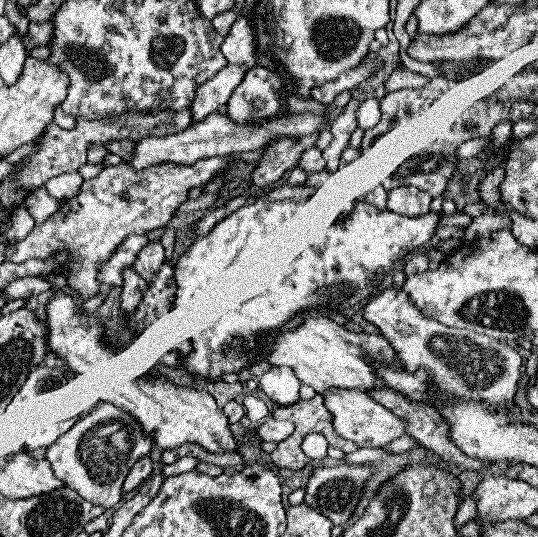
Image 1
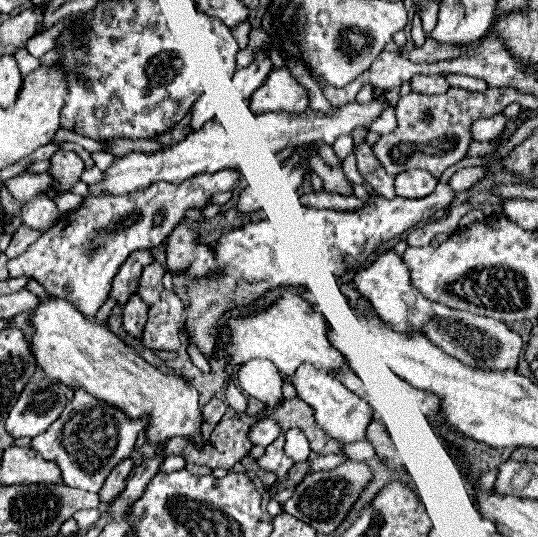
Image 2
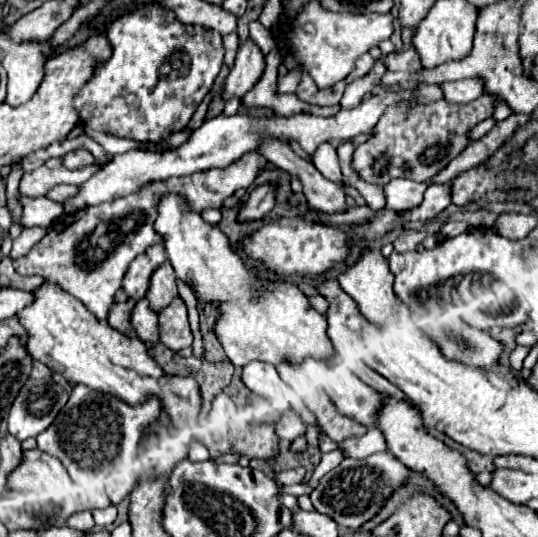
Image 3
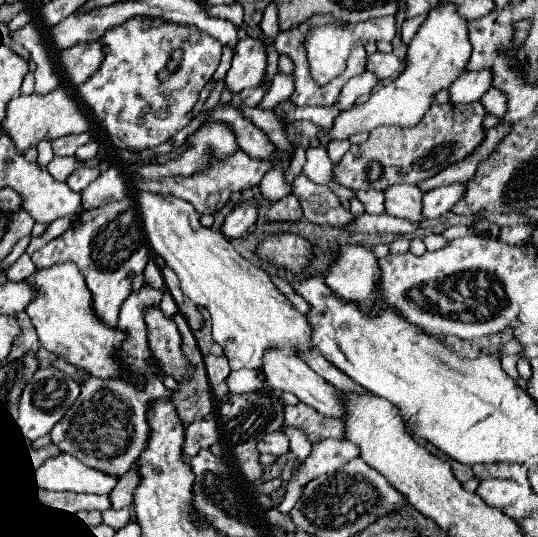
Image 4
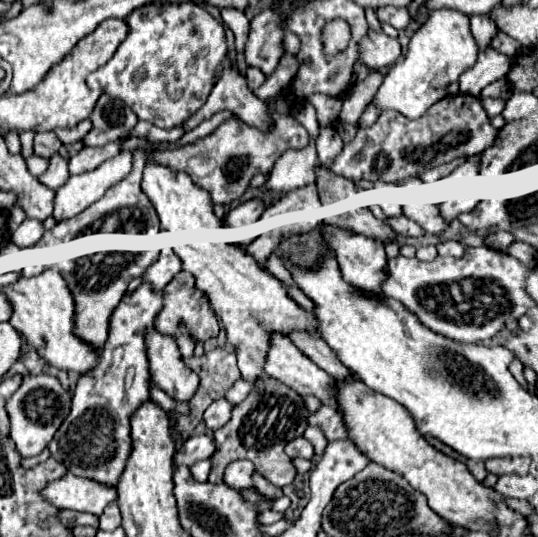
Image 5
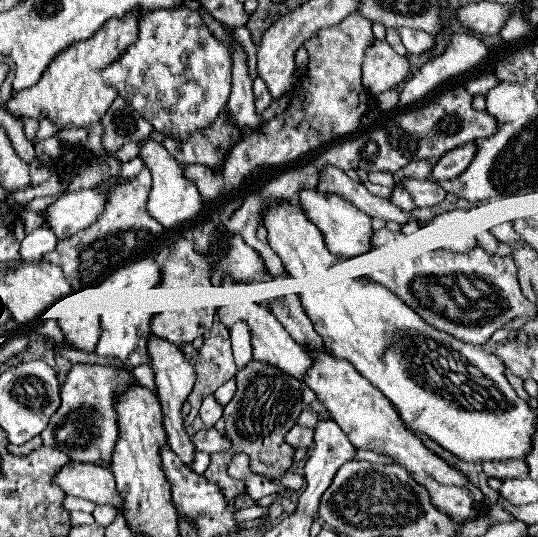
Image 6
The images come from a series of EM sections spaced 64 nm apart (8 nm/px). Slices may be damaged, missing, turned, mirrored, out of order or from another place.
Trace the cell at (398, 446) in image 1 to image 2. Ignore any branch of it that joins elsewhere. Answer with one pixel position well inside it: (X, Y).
(363, 451)

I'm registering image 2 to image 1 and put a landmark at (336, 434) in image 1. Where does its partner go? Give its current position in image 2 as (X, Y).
(316, 433)

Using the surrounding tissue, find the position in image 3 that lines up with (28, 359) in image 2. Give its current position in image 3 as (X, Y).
(32, 357)

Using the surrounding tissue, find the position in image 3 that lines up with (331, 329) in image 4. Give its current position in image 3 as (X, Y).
(341, 324)

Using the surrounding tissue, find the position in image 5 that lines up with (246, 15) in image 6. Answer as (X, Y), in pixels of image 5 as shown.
(240, 1)

